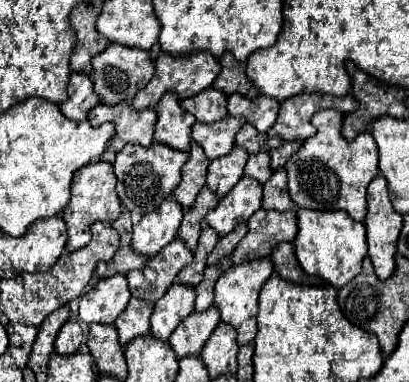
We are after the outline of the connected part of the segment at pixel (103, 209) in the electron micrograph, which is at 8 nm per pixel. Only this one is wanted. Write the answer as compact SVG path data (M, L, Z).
M98 161L98 163L90 163L90 165L84 165L82 169L78 169L72 179L72 199L66 205L66 209L62 211L62 219L68 227L66 251L72 253L90 241L92 223L96 223L96 221L112 223L118 219L118 215L120 215L120 199L116 195L116 175L112 171L112 165Z

